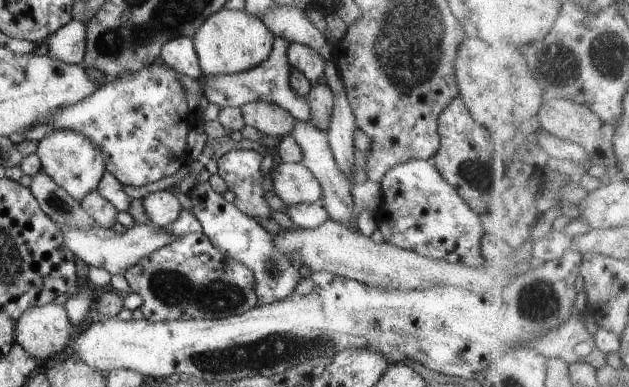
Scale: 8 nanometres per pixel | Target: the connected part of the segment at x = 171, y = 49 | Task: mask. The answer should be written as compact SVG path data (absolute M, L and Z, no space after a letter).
M178 35L172 41L164 43L159 56L166 67L170 67L178 73L184 73L196 80L203 75L192 38Z

